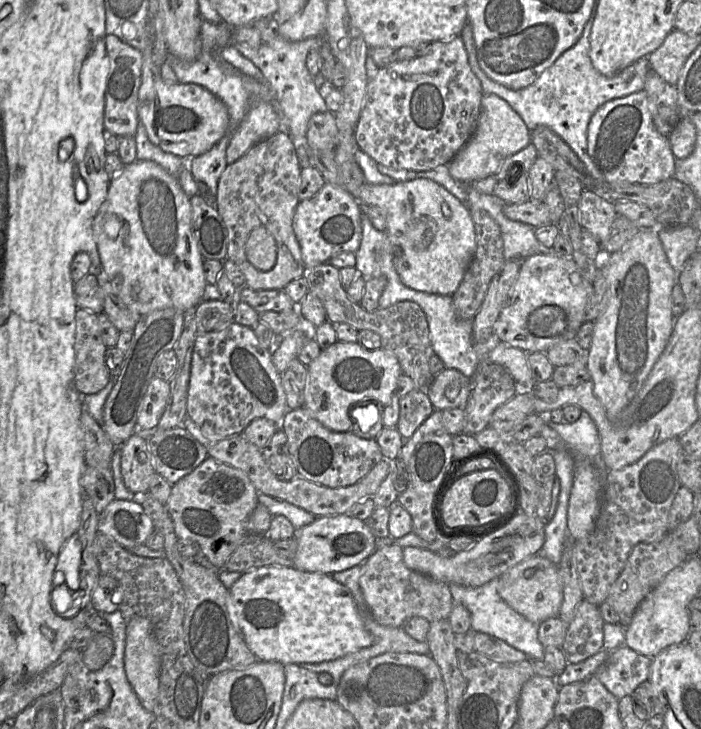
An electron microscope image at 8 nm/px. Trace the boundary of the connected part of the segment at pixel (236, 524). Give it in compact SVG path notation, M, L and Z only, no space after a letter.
M208 456L190 474L172 485L165 506L177 537L196 543L200 553L222 570L248 534L247 521L258 504L258 491L242 470Z

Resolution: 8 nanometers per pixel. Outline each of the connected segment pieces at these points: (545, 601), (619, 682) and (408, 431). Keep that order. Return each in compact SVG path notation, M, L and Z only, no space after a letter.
M539 553L531 555L499 577L498 593L513 610L534 624L557 617L563 599L558 565Z
M623 645L610 653L608 660L596 670L593 676L620 700L625 696L632 695L641 683L649 679L652 659Z
M419 388L399 398L399 407L396 429L404 440L409 439L434 411L426 390Z

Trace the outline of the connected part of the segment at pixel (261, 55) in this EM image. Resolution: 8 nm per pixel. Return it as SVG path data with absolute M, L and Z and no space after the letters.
M277 35L273 40L262 43L258 48L251 48L247 44L231 44L265 77L266 83L276 98L274 103L277 105L286 132L289 133L292 142L306 140L310 117L314 113L329 111L306 66L309 51L313 48L319 50L321 45L325 44L325 38L323 36L311 37L298 42L290 42Z

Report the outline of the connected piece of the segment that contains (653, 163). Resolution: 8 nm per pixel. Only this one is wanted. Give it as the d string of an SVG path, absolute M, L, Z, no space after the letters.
M644 90L600 106L587 125L585 143L587 154L601 172L603 180L608 183L652 185L674 177L676 159L668 137L660 134L654 126L648 96Z

